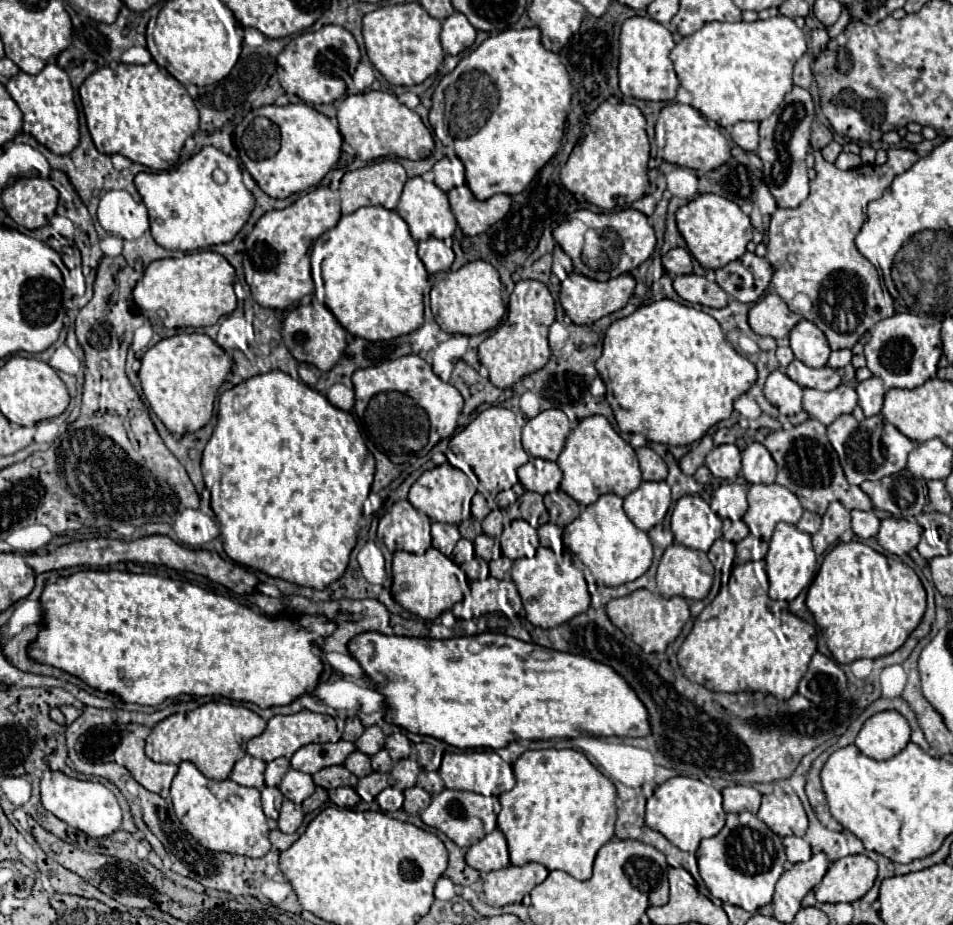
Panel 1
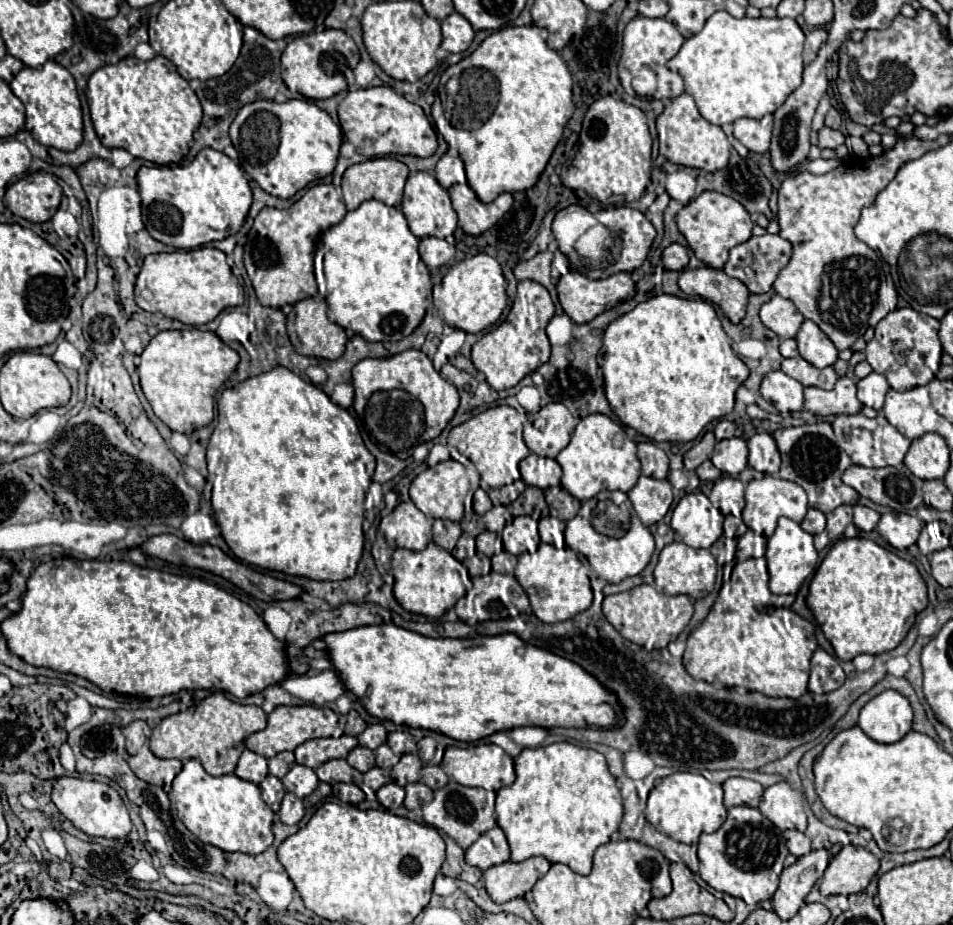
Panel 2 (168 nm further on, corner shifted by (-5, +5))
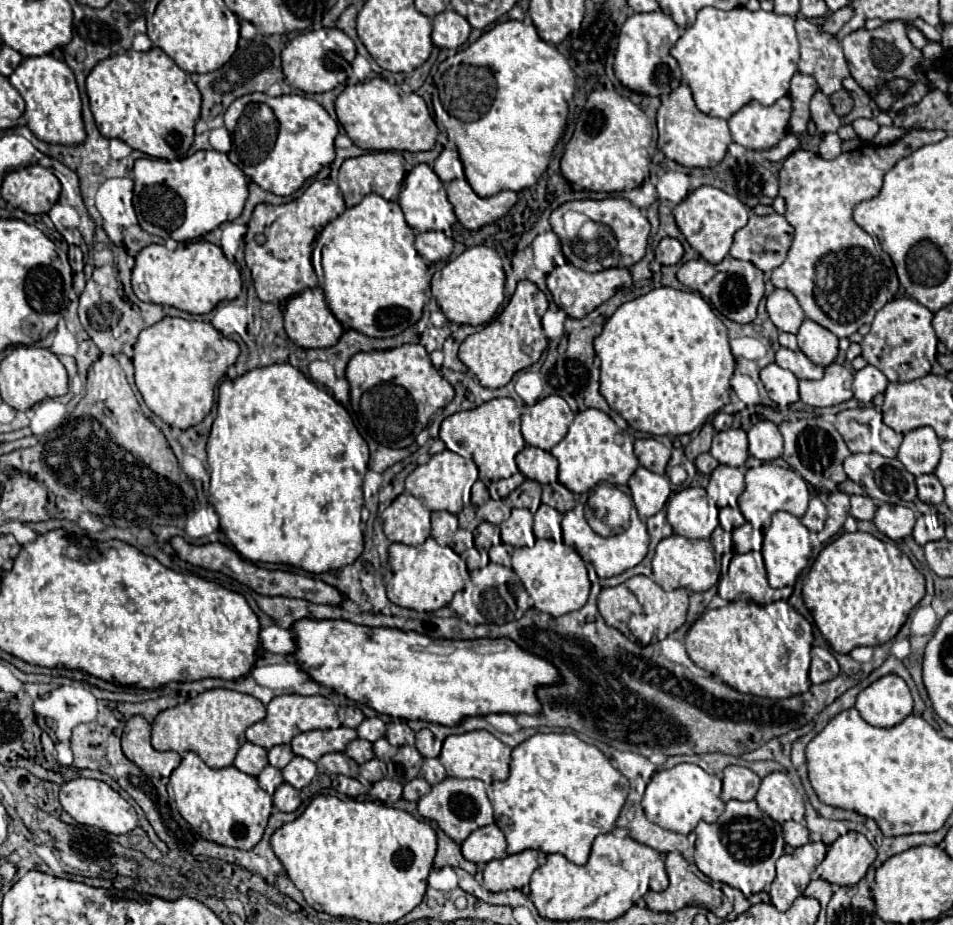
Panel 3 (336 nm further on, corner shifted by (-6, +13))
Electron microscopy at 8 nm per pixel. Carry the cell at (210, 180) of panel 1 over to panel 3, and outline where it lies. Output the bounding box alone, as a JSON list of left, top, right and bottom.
[133,149,247,241]

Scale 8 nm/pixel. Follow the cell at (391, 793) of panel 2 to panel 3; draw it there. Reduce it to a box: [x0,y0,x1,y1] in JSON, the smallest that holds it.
[371,779,403,805]

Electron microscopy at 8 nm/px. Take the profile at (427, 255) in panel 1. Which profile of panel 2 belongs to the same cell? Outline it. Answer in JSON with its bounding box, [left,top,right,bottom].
[420,237,456,269]

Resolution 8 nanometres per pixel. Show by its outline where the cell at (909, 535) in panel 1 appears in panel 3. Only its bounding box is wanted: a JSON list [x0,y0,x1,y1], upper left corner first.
[873,503,915,539]

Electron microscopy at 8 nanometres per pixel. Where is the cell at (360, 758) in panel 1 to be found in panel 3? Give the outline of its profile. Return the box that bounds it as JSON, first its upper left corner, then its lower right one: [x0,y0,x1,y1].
[345,739,375,765]

